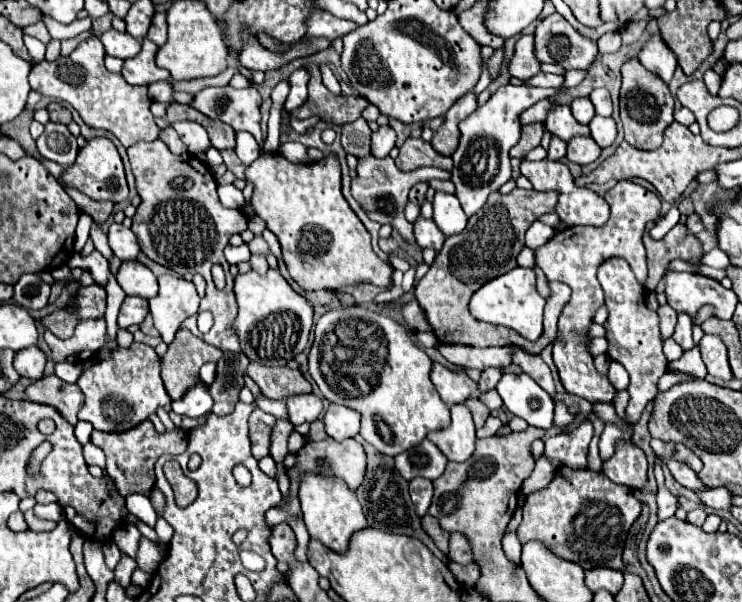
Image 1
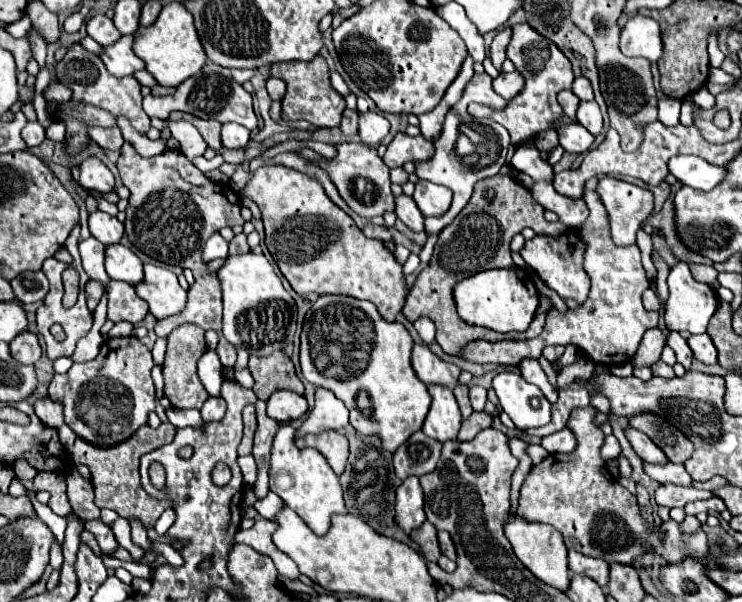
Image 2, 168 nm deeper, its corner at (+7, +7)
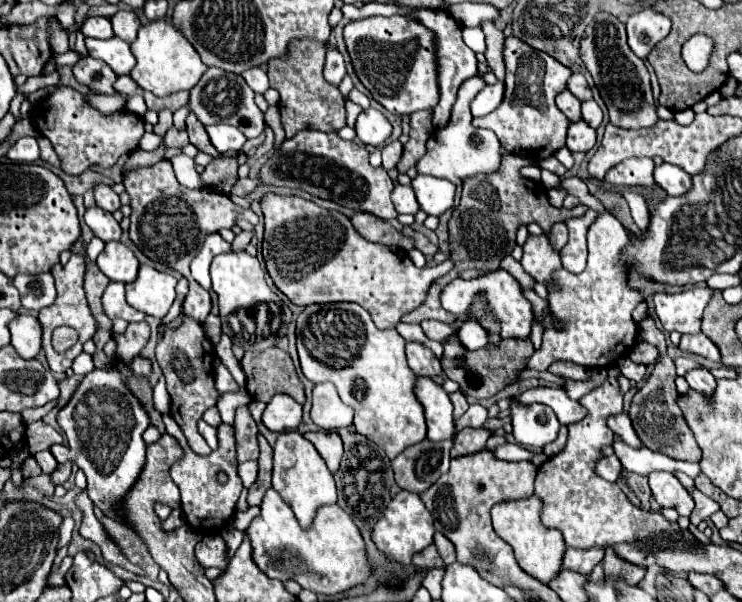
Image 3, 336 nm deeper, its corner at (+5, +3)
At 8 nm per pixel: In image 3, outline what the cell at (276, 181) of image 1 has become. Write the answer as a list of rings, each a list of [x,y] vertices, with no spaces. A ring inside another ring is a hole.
[[[268,194],[262,200],[262,212],[264,212],[264,224],[266,224],[264,244],[262,244],[266,270],[274,286],[296,306],[328,304],[328,302],[356,302],[370,312],[378,328],[394,328],[404,314],[412,312],[424,302],[430,284],[436,282],[446,272],[450,272],[450,268],[454,266],[452,260],[446,260],[438,266],[416,268],[406,254],[402,262],[392,252],[392,248],[384,244],[372,244],[364,240],[362,236],[358,236],[358,232],[352,228],[350,220],[344,214],[320,208],[314,202],[298,198],[298,196]]]

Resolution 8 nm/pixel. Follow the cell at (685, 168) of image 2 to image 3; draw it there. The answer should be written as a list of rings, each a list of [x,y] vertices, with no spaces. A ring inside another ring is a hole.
[[[662,164],[654,168],[654,182],[668,194],[668,196],[682,196],[692,186],[692,176],[682,172],[682,168],[674,164]]]

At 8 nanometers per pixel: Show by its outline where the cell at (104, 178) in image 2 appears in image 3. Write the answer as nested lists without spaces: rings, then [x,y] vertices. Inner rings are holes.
[[[98,184],[98,186],[94,188],[94,196],[96,196],[96,204],[98,204],[100,208],[104,208],[104,210],[108,210],[108,212],[120,210],[120,198],[118,198],[118,194],[116,194],[110,186]]]

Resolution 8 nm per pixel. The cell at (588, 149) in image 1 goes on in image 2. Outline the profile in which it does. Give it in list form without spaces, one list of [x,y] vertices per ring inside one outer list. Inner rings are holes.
[[[582,124],[560,126],[558,136],[560,136],[560,146],[566,152],[574,152],[574,154],[582,154],[582,152],[590,150],[590,146],[594,142],[594,136]]]

